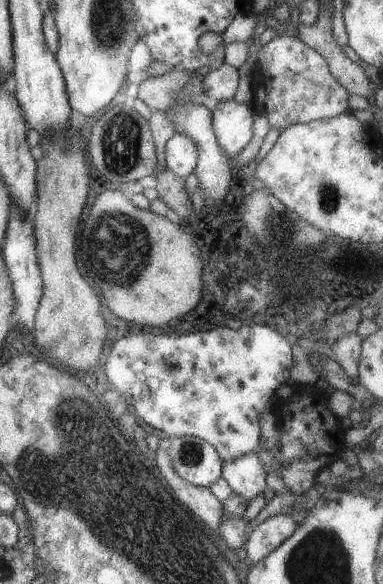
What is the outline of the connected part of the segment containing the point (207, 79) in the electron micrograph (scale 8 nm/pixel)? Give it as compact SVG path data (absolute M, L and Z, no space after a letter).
M224 62L220 67L214 68L202 78L202 87L206 89L208 97L216 103L224 99L232 99L238 89L238 69Z

